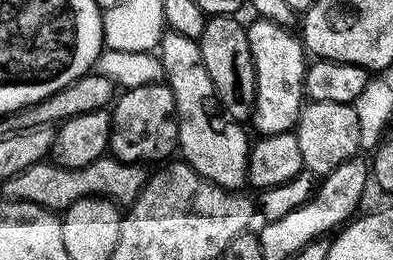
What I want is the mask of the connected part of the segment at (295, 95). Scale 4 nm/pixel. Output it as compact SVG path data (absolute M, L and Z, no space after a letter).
M253 20L246 28L251 58L255 62L256 96L250 122L262 136L289 133L295 127L304 103L306 51L301 39L297 35L295 37L291 29L270 20Z

